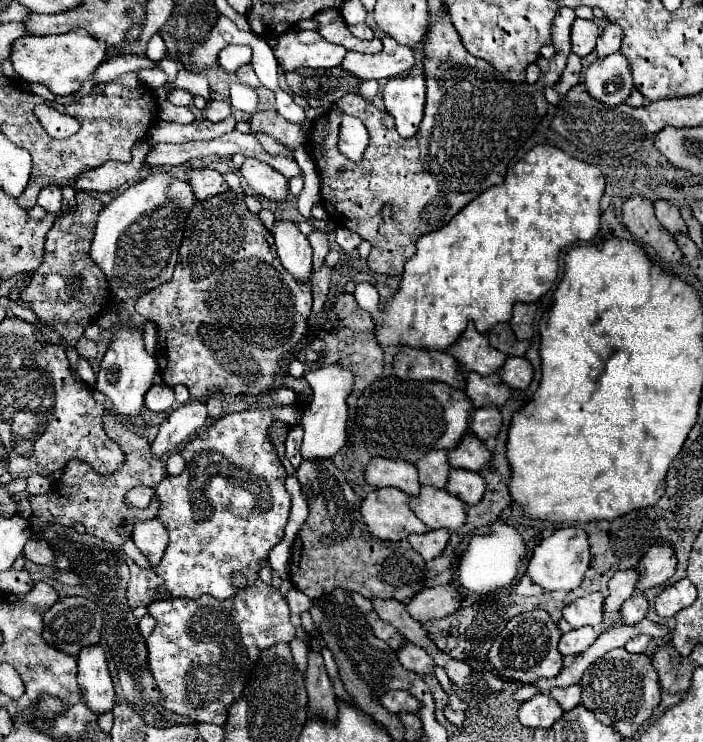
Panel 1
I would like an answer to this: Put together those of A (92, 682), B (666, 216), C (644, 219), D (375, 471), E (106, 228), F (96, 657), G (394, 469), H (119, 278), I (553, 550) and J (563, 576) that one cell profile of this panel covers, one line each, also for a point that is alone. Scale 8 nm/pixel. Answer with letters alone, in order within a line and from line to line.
A F
B
C
D G
E H
I J

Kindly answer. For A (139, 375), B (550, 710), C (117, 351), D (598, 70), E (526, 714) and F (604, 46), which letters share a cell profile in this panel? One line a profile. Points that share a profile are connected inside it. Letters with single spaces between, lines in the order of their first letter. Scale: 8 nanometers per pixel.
A C
B E
D
F

